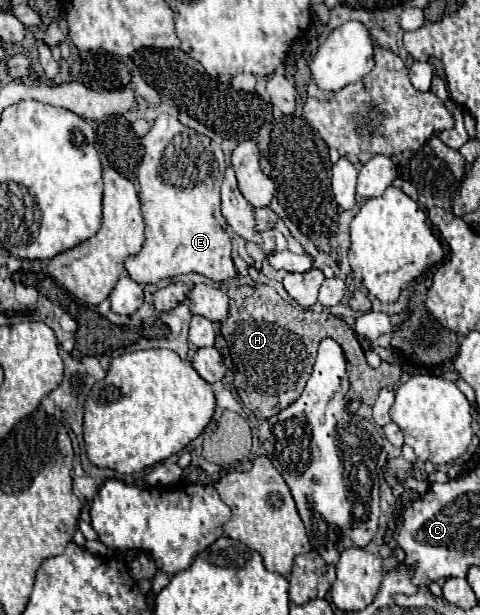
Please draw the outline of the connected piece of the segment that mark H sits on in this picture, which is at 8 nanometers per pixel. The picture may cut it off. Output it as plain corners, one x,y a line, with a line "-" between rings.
268,285
230,289
228,297
230,309
226,321
220,323
220,331
234,361
234,385
238,395
256,417
270,419
300,397
306,381
310,379
318,345
326,337
342,345
348,365
346,373
350,379
346,395
348,403
358,399
372,407
382,387
396,385
400,381
400,365
382,361
378,369
370,369
354,331
332,313
314,313
310,309
290,305

